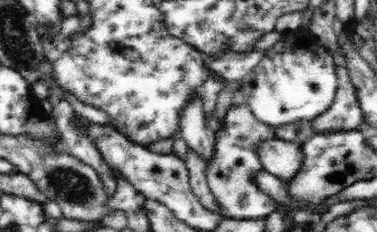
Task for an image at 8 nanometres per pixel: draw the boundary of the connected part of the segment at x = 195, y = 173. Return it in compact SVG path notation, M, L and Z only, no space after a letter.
M189 147L184 158L186 158L185 164L189 173L189 184L198 202L206 207L206 210L210 210L216 215L221 215L218 204L216 204L214 197L211 195L210 186L207 184L207 162L203 160L203 157L200 157L197 151L192 151Z

